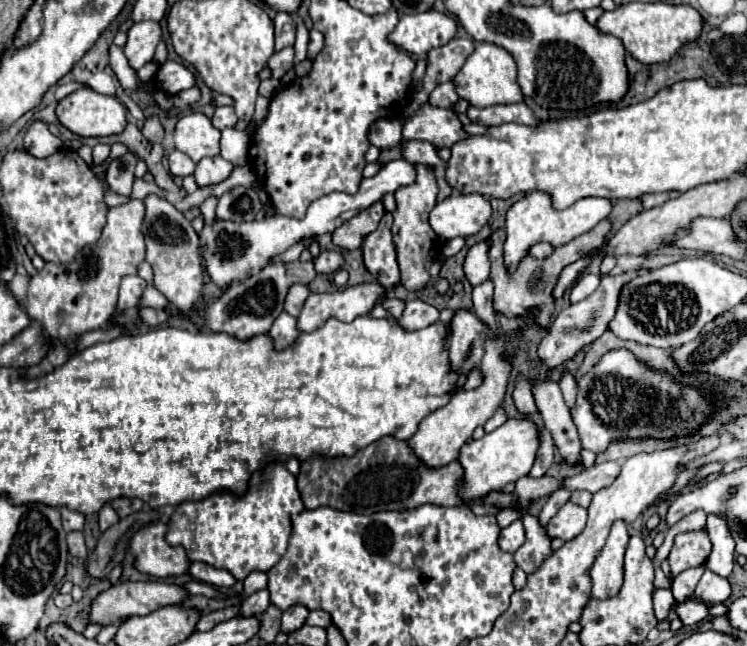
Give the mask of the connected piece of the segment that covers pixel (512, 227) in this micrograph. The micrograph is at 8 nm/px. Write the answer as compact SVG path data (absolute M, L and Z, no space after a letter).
M536 190L520 198L506 214L506 242L504 242L504 258L506 268L512 272L518 266L518 260L528 254L528 248L536 242L548 242L552 246L562 246L588 230L592 230L602 218L608 218L612 212L612 202L608 198L582 198L574 202L566 210L556 210L552 206L552 196L548 192Z

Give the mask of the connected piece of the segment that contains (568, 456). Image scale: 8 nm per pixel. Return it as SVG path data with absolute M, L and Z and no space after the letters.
M540 382L534 386L532 390L536 406L542 414L544 426L550 430L554 444L558 446L562 460L570 462L570 464L578 464L580 462L580 438L576 432L576 426L572 422L570 410L564 404L562 398L562 390L556 382Z

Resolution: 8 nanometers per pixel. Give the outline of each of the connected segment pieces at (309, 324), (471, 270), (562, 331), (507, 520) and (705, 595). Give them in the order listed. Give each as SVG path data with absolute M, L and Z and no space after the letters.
M358 284L332 294L310 294L298 316L298 330L314 332L330 316L352 322L356 316L368 314L380 296L384 296L380 284Z
M478 242L470 248L466 262L464 262L464 272L472 286L476 286L488 278L490 262L488 262L488 244L486 242Z
M648 268L630 270L630 272L624 272L618 276L602 276L600 286L596 288L594 294L590 294L588 298L584 298L576 304L570 304L566 310L562 310L556 316L556 320L548 328L548 334L542 338L542 342L538 346L538 358L548 366L548 370L554 370L556 366L564 366L568 360L574 360L582 348L590 346L598 336L602 336L608 330L612 318L616 316L622 288L626 286L626 282L630 282L632 278L636 278L644 272L648 272Z
M504 508L504 510L500 510L498 514L496 514L496 520L498 520L498 524L502 526L502 528L506 528L508 524L512 524L514 520L520 520L524 516L524 512L522 510L512 510L512 508Z
M706 570L704 576L700 578L694 598L706 604L720 604L730 598L730 582L712 570Z

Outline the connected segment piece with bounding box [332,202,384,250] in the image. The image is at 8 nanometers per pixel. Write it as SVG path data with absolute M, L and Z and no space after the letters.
M372 204L370 208L358 212L356 216L352 216L350 220L346 220L340 228L336 228L332 232L332 240L336 246L344 248L344 250L356 250L362 246L364 238L374 232L380 224L384 216L384 204Z

